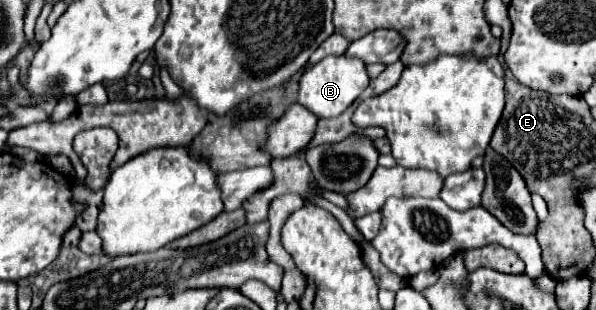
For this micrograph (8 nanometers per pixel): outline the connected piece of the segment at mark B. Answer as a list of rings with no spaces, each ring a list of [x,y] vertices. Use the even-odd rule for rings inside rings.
[[[328,56],[312,64],[300,78],[298,84],[298,104],[308,108],[318,118],[336,118],[340,116],[368,86],[370,78],[366,74],[366,64],[358,58],[346,56]]]

